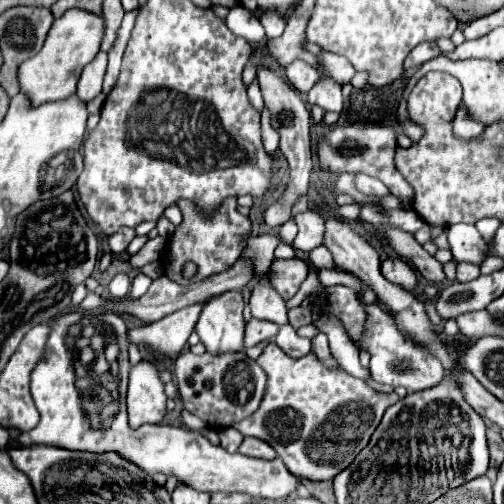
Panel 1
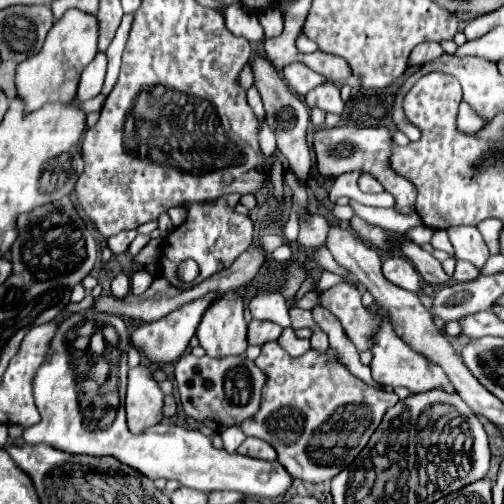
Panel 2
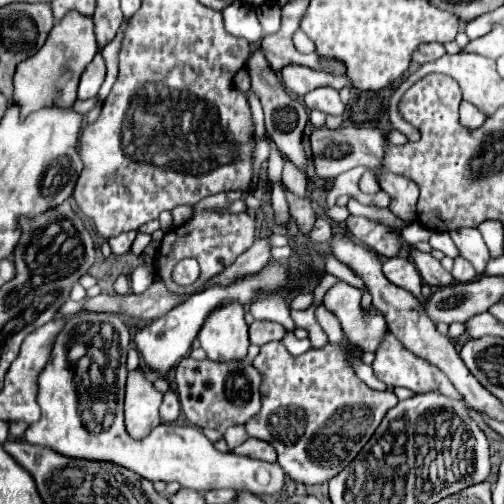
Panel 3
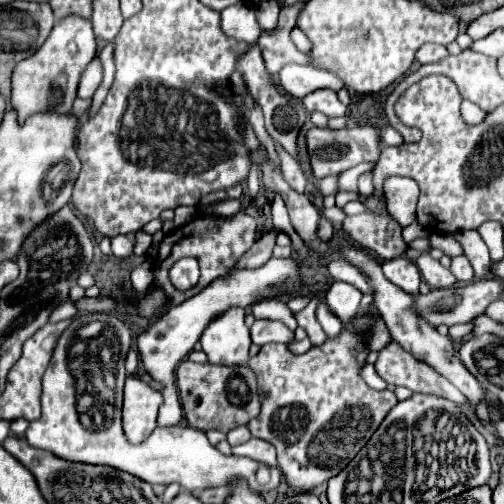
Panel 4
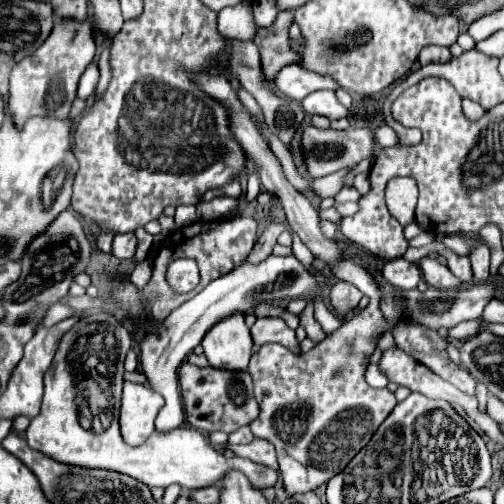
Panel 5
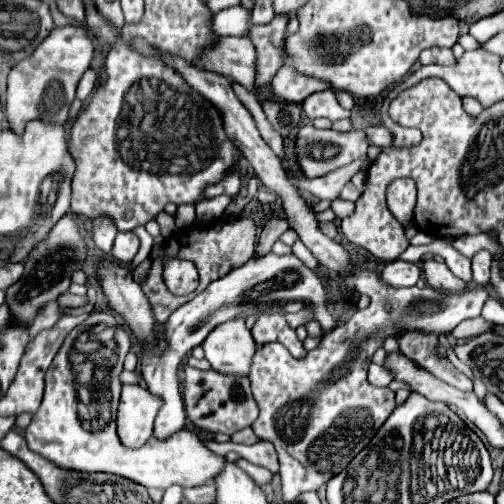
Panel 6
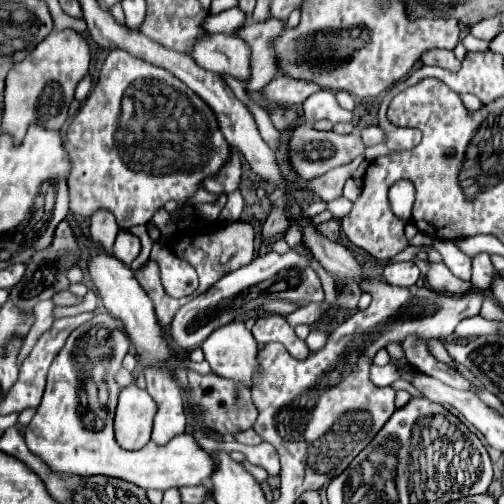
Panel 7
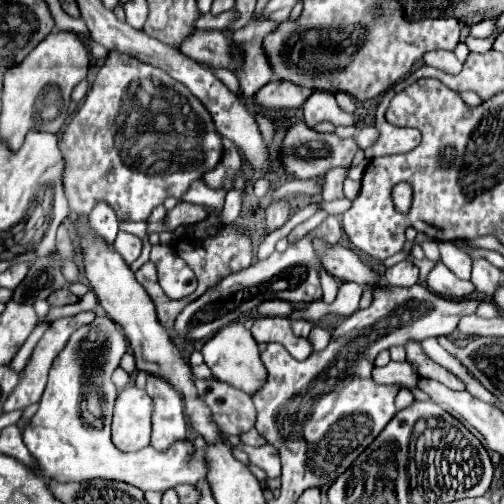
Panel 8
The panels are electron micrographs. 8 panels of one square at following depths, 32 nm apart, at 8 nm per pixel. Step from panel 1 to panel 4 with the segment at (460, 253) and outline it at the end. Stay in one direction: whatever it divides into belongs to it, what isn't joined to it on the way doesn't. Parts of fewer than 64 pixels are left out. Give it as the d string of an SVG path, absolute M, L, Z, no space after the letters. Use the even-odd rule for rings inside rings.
M478 230L454 232L454 236L456 236L456 242L462 246L464 256L470 260L470 264L474 268L474 280L486 278L488 276L490 254L488 254L488 246L484 244L484 240L478 234Z

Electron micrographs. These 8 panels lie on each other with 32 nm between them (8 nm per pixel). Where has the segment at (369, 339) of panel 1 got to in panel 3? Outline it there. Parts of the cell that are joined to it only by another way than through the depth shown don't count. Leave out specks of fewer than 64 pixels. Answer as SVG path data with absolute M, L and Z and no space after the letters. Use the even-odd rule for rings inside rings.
M388 328L374 354L376 354L376 358L372 362L374 376L378 380L382 380L386 386L392 386L392 388L404 386L404 388L410 388L412 392L436 392L438 390L438 392L444 392L446 396L460 398L460 394L452 386L452 382L444 376L444 372L440 372L440 368L436 368L434 364L428 364L428 360L422 360L420 356L408 352L408 348L404 348L404 344L400 340L396 340L396 336Z

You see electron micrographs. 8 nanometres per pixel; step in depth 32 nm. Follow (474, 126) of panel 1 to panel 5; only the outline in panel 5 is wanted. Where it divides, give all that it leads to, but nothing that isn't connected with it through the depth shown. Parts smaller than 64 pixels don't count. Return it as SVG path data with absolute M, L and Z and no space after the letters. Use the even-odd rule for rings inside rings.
M464 100L462 102L462 110L464 110L464 116L468 116L470 122L476 122L484 116L484 108L472 100Z

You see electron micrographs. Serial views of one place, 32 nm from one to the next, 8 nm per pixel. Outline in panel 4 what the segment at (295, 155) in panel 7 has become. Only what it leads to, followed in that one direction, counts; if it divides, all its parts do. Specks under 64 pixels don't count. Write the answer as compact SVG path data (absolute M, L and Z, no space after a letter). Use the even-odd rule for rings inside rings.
M356 126L356 128L342 128L342 130L330 130L330 128L312 128L306 134L308 140L308 152L310 152L310 162L316 178L326 178L326 176L338 176L344 170L370 162L372 166L380 160L382 152L382 140L380 132L372 126Z

